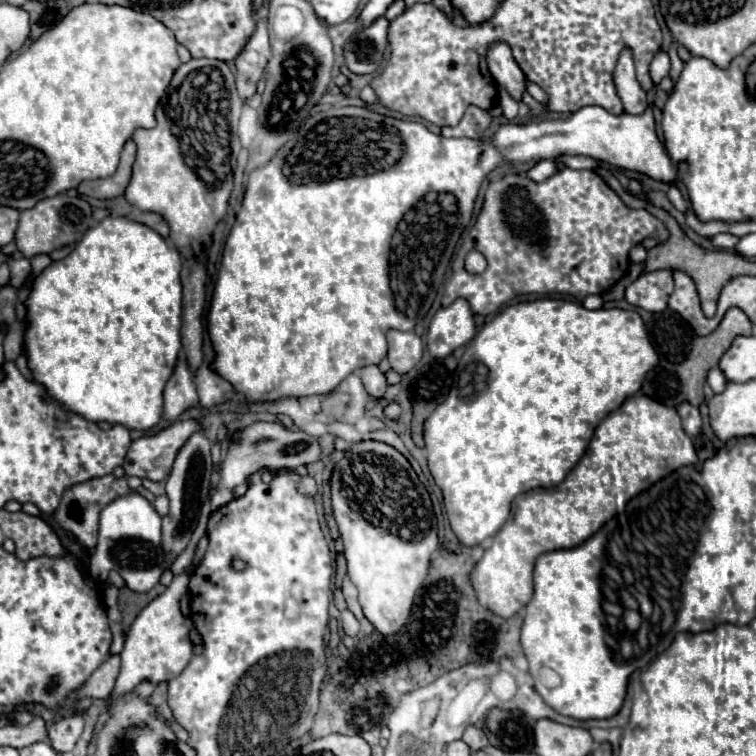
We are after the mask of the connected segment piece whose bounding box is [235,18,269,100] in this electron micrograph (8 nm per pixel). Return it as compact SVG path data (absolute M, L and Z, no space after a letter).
M261 18L257 22L255 34L249 38L243 52L237 56L237 92L243 100L255 94L257 82L263 74L269 56L269 36L267 36L267 22Z

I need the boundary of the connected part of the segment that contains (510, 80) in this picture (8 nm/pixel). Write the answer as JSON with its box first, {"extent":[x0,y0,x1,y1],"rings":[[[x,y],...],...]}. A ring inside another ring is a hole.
{"extent":[487,42,525,100],"rings":[[[495,42],[489,46],[487,64],[493,78],[497,76],[495,82],[501,84],[515,100],[521,100],[521,94],[525,90],[525,76],[517,66],[507,42]]]}

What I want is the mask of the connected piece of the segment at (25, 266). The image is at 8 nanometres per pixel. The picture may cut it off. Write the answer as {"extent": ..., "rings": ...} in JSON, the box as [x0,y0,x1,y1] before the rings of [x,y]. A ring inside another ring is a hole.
{"extent":[7,258,31,290],"rings":[[[9,258],[7,264],[9,264],[9,268],[11,268],[9,286],[15,288],[15,290],[19,290],[19,288],[25,284],[25,280],[31,276],[31,264],[29,264],[27,258],[19,258],[19,260]]]}

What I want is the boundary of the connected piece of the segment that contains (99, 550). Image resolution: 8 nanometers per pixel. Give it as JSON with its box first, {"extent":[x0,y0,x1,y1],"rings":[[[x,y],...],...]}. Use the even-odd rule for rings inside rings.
{"extent":[91,492,163,592],"rings":[[[131,492],[115,498],[109,502],[109,506],[105,506],[105,510],[101,510],[99,542],[91,556],[91,576],[95,580],[105,580],[109,570],[115,570],[123,576],[127,588],[135,592],[147,592],[163,574],[161,560],[161,516],[147,498],[143,498],[139,492]]]}

